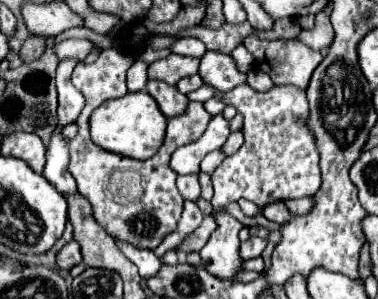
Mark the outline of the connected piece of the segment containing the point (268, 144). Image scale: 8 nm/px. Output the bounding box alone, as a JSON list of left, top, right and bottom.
[212,85,320,209]

